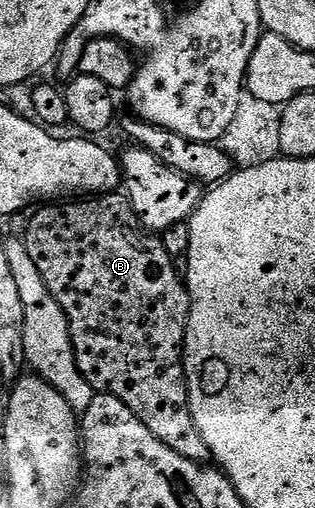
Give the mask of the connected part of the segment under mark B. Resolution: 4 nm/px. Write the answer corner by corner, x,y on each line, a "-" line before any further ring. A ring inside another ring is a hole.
89,197
84,201
61,201
34,210
23,242
47,289
66,314
79,373
97,393
114,395
123,401
157,439
168,440
169,433
179,433
192,424
184,361
189,292
182,276
181,279
177,276
177,267
168,249
157,240
160,238
121,223
124,213
101,201

